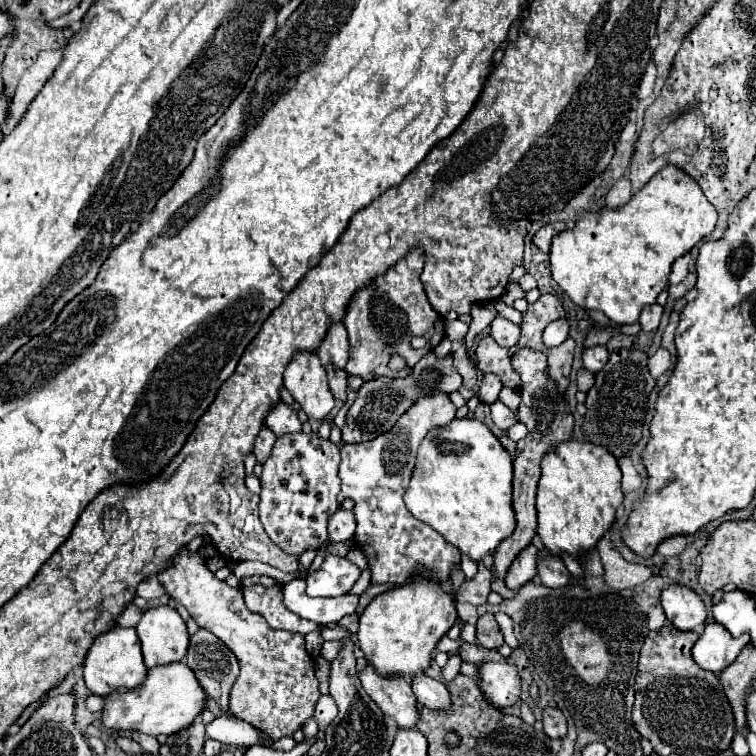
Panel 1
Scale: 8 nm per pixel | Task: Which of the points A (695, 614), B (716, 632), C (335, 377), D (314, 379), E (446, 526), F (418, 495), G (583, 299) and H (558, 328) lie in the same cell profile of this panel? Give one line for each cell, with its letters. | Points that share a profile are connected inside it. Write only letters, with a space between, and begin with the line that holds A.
A
B
C
D
E F
G
H

